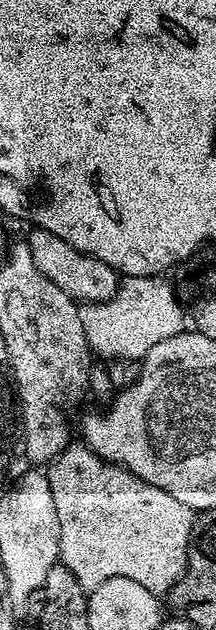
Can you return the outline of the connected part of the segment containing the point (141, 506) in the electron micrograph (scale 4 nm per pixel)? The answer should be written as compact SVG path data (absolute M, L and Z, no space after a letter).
M82 442L68 444L57 459L46 465L45 473L60 523L59 560L85 590L101 586L109 578L133 578L133 582L145 586L145 590L157 597L170 593L187 568L187 548L197 519L192 508L185 506L185 502L177 502L177 498L169 498L168 492L149 486L149 482L124 468L102 460Z

